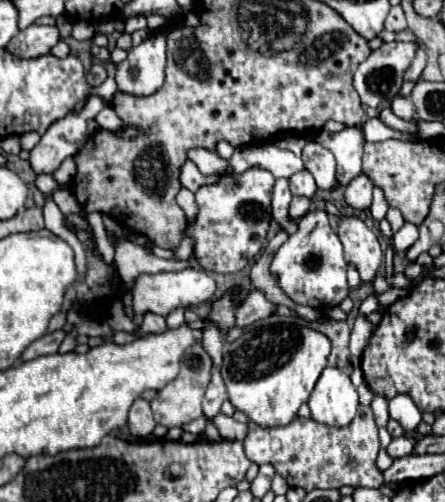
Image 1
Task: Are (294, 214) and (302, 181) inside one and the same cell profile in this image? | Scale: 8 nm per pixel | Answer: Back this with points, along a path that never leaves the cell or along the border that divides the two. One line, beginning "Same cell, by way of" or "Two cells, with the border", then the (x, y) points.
Two cells, with the border (293, 196), (304, 196), (305, 198), (311, 199)

